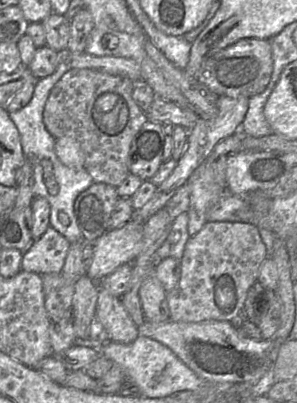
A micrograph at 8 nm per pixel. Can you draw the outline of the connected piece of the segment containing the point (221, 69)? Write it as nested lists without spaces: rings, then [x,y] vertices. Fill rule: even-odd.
[[[244,38],[210,56],[200,66],[196,78],[218,96],[251,98],[263,92],[273,72],[270,40]]]

